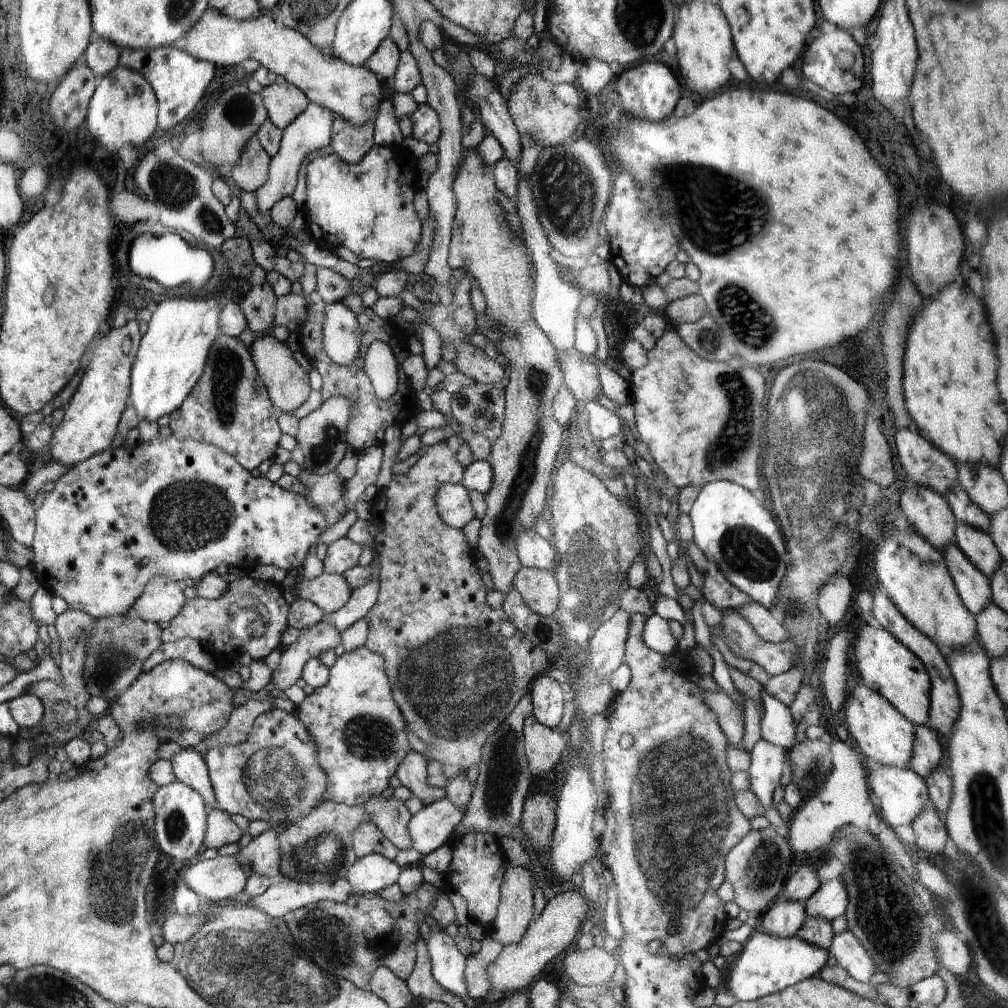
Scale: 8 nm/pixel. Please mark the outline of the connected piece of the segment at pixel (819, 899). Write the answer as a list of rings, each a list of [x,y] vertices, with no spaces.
[[[838,876],[826,878],[818,890],[804,903],[806,916],[832,922],[838,916],[844,916],[848,906],[844,883]]]

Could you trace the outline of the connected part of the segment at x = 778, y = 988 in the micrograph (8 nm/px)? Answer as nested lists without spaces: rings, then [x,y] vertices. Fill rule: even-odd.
[[[755,929],[743,946],[741,956],[730,974],[728,990],[738,1001],[755,1001],[781,993],[785,988],[818,974],[826,965],[828,956],[828,951],[804,942],[796,935],[783,939]]]

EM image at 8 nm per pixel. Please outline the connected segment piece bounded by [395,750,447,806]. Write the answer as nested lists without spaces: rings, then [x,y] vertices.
[[[412,750],[395,772],[398,784],[406,786],[413,796],[422,801],[423,806],[447,796],[445,789],[429,785],[427,764],[428,760],[424,755]]]

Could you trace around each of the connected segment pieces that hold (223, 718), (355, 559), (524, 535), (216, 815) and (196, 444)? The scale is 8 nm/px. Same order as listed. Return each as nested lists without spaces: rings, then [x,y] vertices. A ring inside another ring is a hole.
[[[185,658],[170,659],[149,671],[142,671],[126,692],[110,703],[107,713],[112,714],[125,734],[150,725],[163,740],[193,748],[212,733],[224,728],[236,707],[232,701],[233,691],[214,674],[197,669]],[[164,717],[176,717],[181,724],[176,729],[172,723],[164,725]]]
[[[347,536],[327,546],[327,555],[323,561],[323,572],[343,574],[348,569],[364,561],[364,548],[352,542]]]
[[[534,528],[520,532],[516,537],[516,548],[522,567],[534,567],[554,574],[558,563],[557,550],[550,541],[536,533]]]
[[[220,808],[209,810],[204,835],[205,848],[220,849],[224,844],[239,842],[242,835],[242,829],[230,819],[230,814]]]
[[[156,436],[150,441],[140,441],[136,445],[123,444],[122,447],[110,446],[106,451],[91,456],[68,470],[58,480],[42,502],[40,508],[35,508],[35,537],[31,550],[34,552],[32,570],[39,583],[48,588],[53,595],[63,598],[68,603],[68,609],[84,611],[92,618],[105,619],[120,615],[132,614],[136,599],[146,590],[147,582],[152,577],[163,577],[180,585],[199,581],[209,572],[216,571],[220,564],[228,567],[238,566],[250,572],[259,564],[272,564],[289,573],[298,568],[318,544],[318,536],[327,528],[325,516],[320,509],[314,508],[301,494],[292,494],[284,490],[277,482],[273,483],[266,477],[254,477],[250,471],[238,464],[238,461],[228,452],[200,439],[177,439]]]

